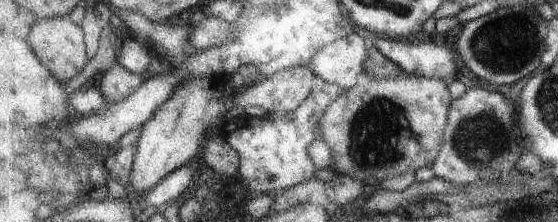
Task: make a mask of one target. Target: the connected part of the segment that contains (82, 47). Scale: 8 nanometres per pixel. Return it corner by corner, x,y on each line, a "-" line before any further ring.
65,17
63,19
39,19
29,33
29,43
33,45
37,57
41,57
45,67
53,73
53,77
57,77
63,83
79,75
90,60
83,27
75,25
73,21

